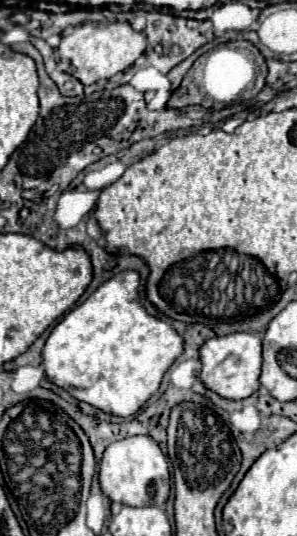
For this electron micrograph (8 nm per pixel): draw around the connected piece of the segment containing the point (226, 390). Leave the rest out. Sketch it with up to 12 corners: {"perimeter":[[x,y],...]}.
{"perimeter":[[254,333],[208,339],[202,383],[224,399],[260,387],[262,339]]}

